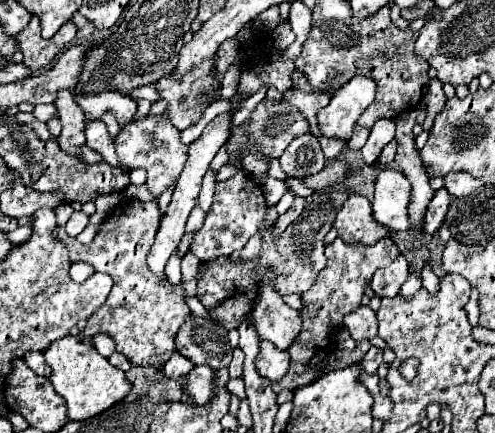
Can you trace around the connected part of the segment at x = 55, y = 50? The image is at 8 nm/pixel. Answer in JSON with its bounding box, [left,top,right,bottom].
[16,17,76,69]

